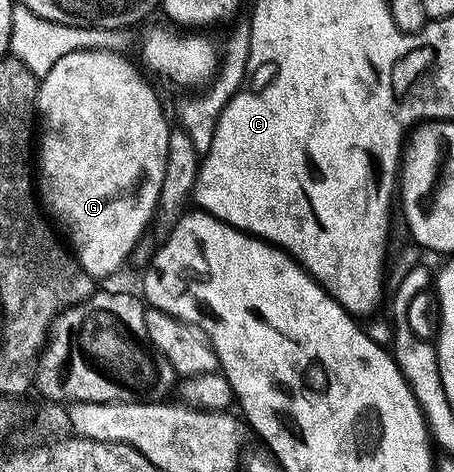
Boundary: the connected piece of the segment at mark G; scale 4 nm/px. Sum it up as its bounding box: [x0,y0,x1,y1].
[37,48,173,278]

